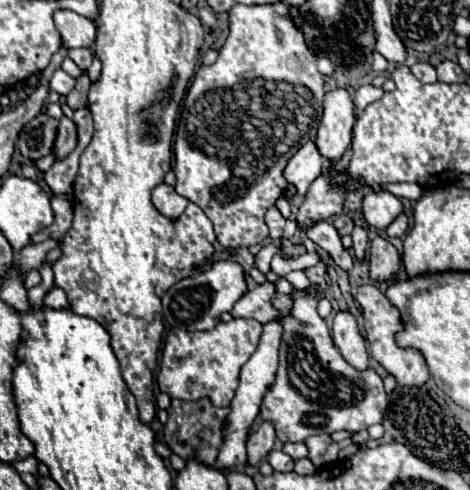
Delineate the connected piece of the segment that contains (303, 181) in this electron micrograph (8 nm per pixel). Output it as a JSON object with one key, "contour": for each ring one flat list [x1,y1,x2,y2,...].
{"contour":[[308,141,288,161,284,169,284,177,288,179,288,183,296,187,297,193,304,195,306,187,322,173,322,163,324,163,324,157,320,155,316,143]]}

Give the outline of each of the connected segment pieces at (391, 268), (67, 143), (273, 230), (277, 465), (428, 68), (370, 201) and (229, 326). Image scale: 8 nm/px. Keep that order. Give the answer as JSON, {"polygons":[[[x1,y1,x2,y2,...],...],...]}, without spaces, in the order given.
{"polygons":[[[376,237,370,245,368,265,370,277,374,281,392,281,398,277,400,271,400,253,388,239]],[[68,117,60,119,60,127,58,127,58,137,54,143,54,153,58,155,58,159,66,157,74,147,76,147,76,123]],[[270,207,270,211,266,213,266,225,270,229,270,237,280,237,278,233,284,231,284,223,286,219,280,215,280,211,276,207]],[[272,451,268,455,268,463,274,467,274,471,282,471,282,473,288,473,288,471,294,469,294,459,290,459,282,451]],[[414,63,410,71,422,81,422,83,434,83,436,81,436,69,430,63]],[[366,191,362,199,362,215,368,225,386,229,402,213,402,203,388,191]],[[232,319,230,323,220,321,218,327,196,333,182,329,168,331,158,373,160,391,182,401,198,401,208,397,214,407,228,407,238,387,240,369,254,353,260,333,262,325,256,319]]]}

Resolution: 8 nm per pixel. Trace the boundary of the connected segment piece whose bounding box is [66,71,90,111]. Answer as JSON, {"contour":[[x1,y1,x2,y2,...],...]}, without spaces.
{"contour":[[82,71,82,75,76,79,74,89,72,89,72,91,68,93,68,97,66,97,68,105,70,105,74,111,88,105,88,89,90,89,90,79,88,79,88,75]]}

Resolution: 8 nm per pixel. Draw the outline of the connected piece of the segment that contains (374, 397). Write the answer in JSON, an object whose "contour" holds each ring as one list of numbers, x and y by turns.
{"contour":[[310,287,308,293,294,293,294,311,290,313,290,319,284,319,276,381,260,407,262,419,274,425,276,437,282,443,298,443,312,435,340,429,368,429,374,423,382,423,388,407,380,375,374,369,354,371,354,367,342,359,338,347,334,347,330,329,316,313,318,299,314,287]]}

